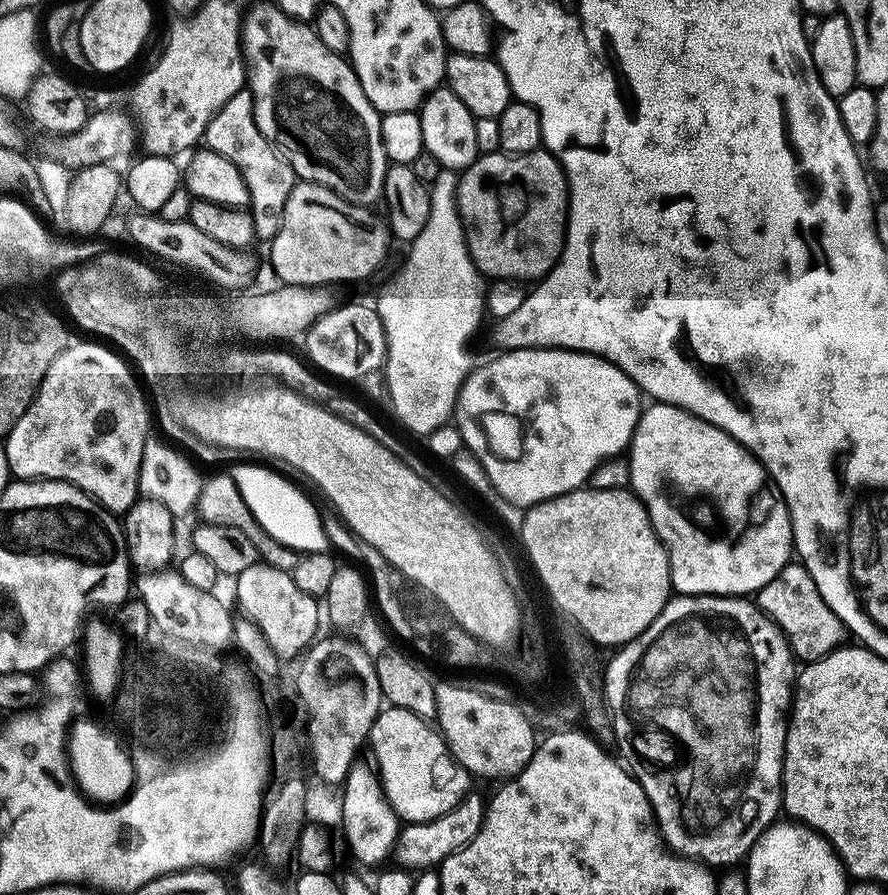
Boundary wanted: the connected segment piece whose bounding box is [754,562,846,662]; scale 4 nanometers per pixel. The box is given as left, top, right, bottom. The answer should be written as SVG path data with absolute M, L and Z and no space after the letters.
M789 562L774 579L755 593L754 600L783 629L797 661L821 660L845 643L846 629L842 618L838 618L838 614L826 606L826 598L818 594L818 586L814 586L814 578L810 578L803 563Z

